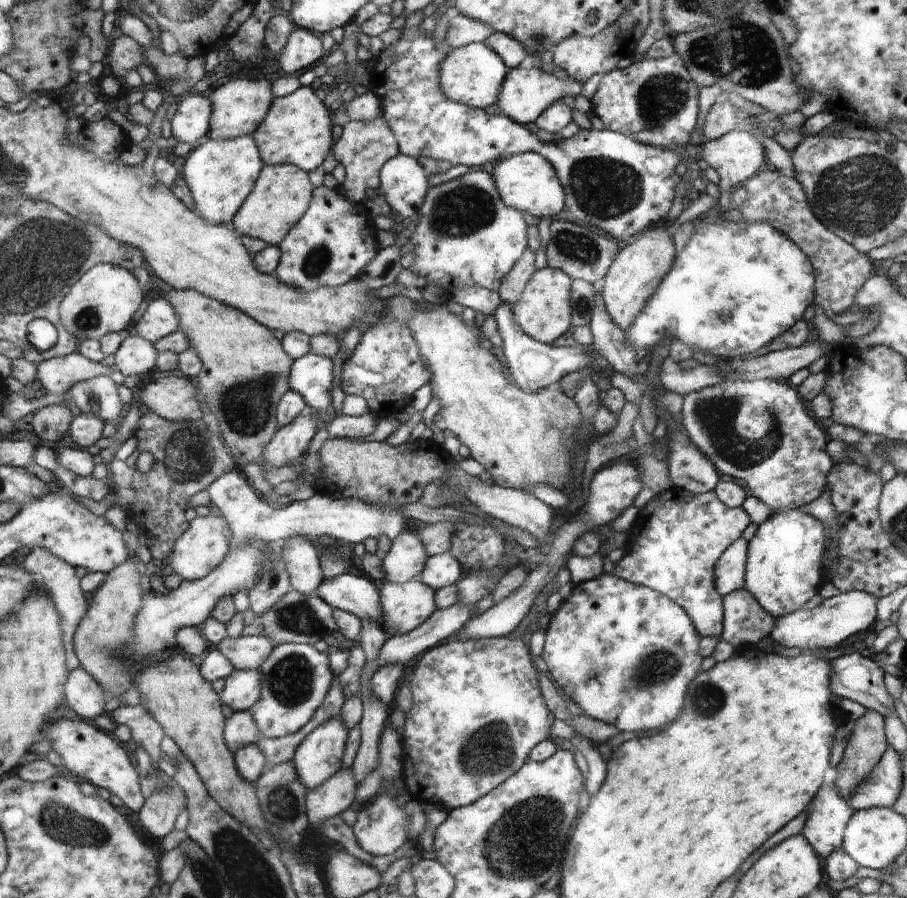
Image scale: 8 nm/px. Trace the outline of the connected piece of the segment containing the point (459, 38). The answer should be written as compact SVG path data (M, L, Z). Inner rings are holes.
M460 14L450 18L444 42L448 48L463 47L483 43L491 34L487 24Z

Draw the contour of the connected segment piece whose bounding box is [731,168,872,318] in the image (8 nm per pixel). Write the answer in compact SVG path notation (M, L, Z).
M769 168L758 172L745 188L747 199L740 205L732 203L731 207L739 210L744 220L764 223L781 232L810 259L815 271L815 305L822 306L832 318L849 310L855 304L857 290L871 276L872 260L869 256L858 252L814 216L803 186L794 176Z

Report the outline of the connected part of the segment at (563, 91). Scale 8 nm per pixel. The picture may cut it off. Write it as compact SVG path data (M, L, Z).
M518 66L509 69L501 84L500 98L497 100L500 115L509 117L511 121L521 125L530 124L544 114L545 108L552 107L554 103L563 100L564 95L580 96L583 90L582 85L574 79L572 82L566 82L555 76L554 73L546 74L542 68L525 69Z

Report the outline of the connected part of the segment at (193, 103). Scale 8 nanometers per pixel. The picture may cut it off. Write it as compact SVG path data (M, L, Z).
M190 92L190 96L179 102L170 122L173 136L178 142L194 145L201 136L207 134L211 112L211 102L207 94Z

